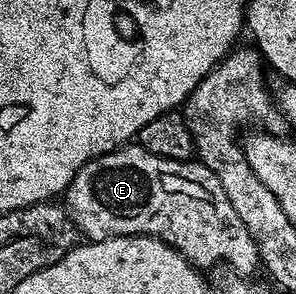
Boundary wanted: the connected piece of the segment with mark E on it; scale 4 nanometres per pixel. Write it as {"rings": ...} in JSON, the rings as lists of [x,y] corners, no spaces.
{"rings":[[[131,142],[115,152],[89,160],[66,188],[64,207],[70,213],[75,228],[87,241],[111,240],[121,236],[154,236],[176,249],[199,270],[207,270],[213,264],[227,264],[238,271],[235,273],[239,277],[250,278],[260,268],[258,244],[252,234],[248,234],[248,226],[240,222],[240,214],[236,214],[232,202],[228,202],[228,194],[224,194],[220,178],[216,178],[208,166],[193,159],[160,158],[144,150],[137,142]]]}

